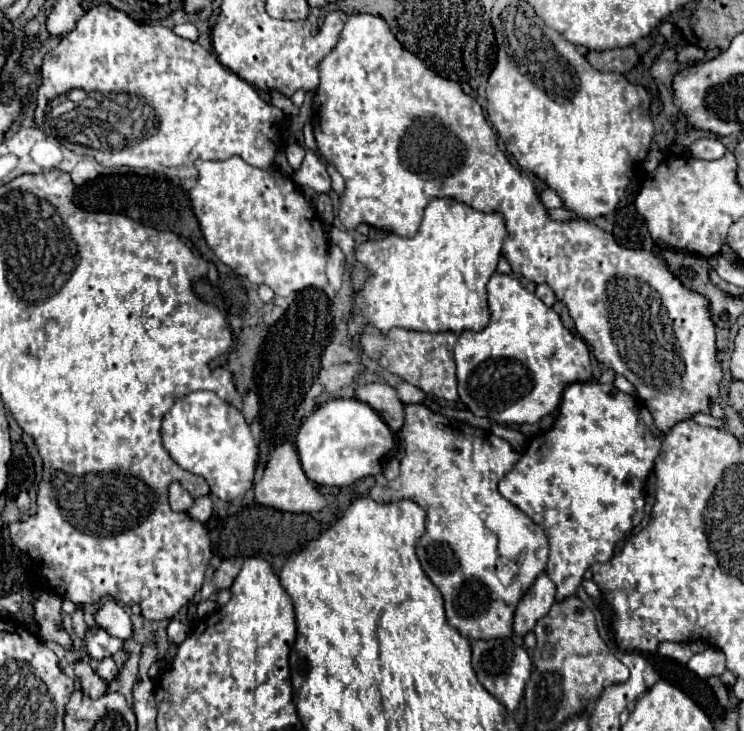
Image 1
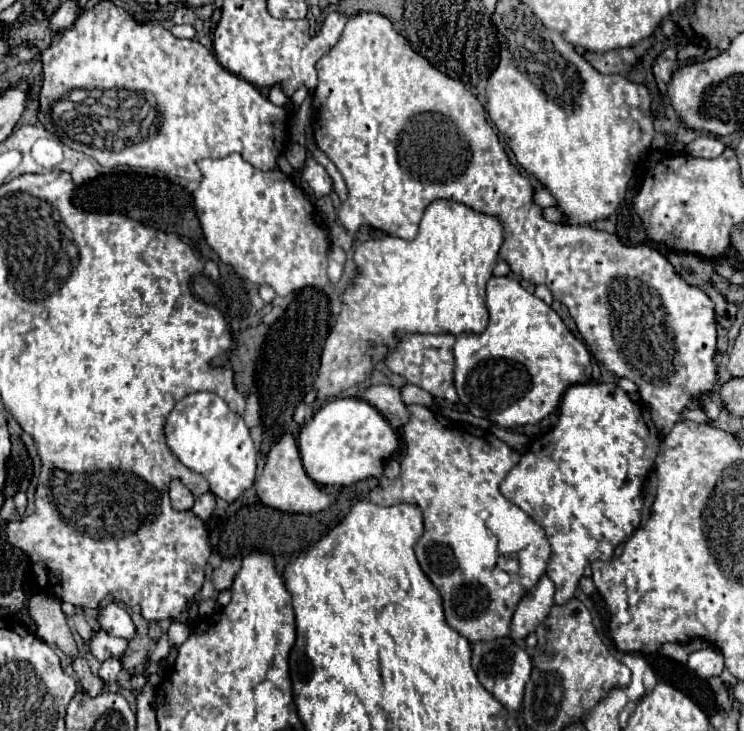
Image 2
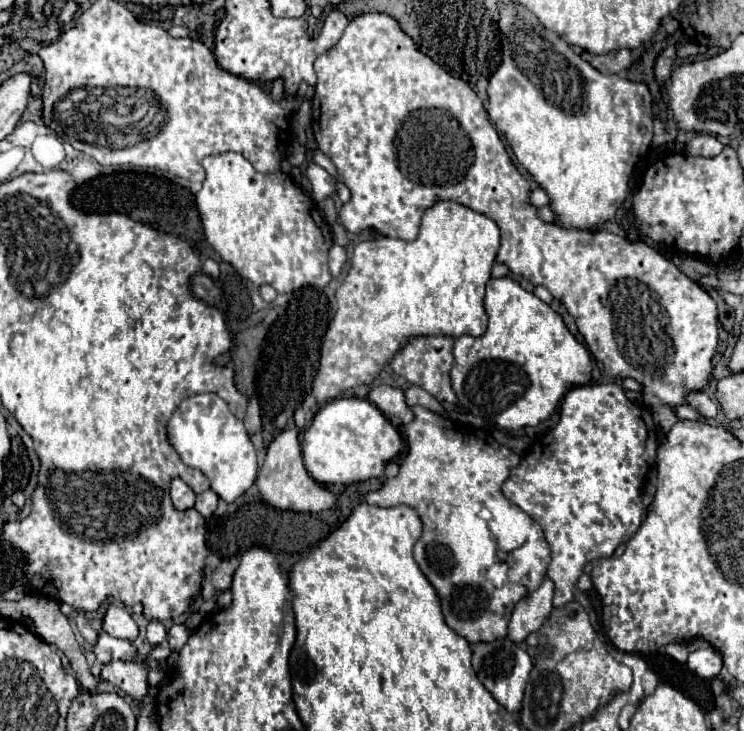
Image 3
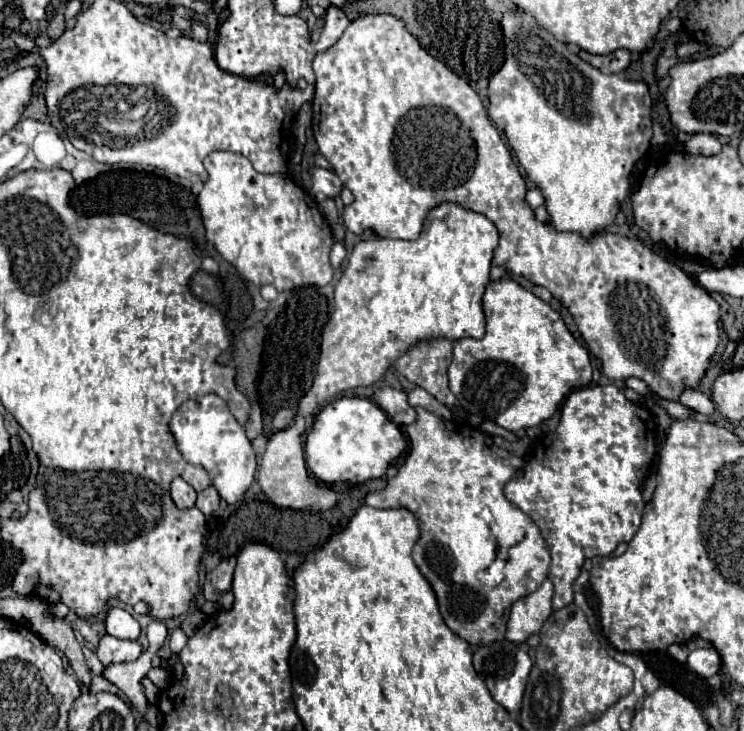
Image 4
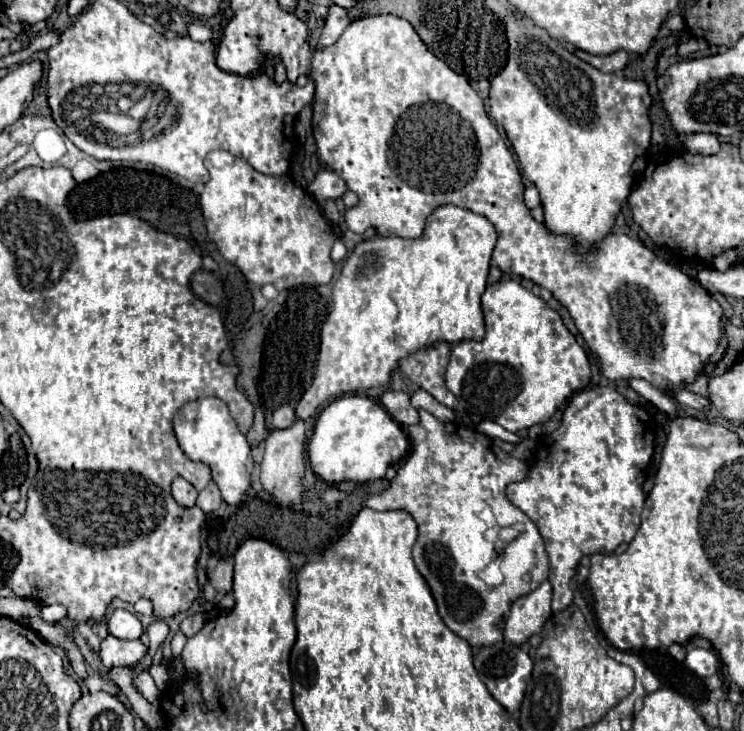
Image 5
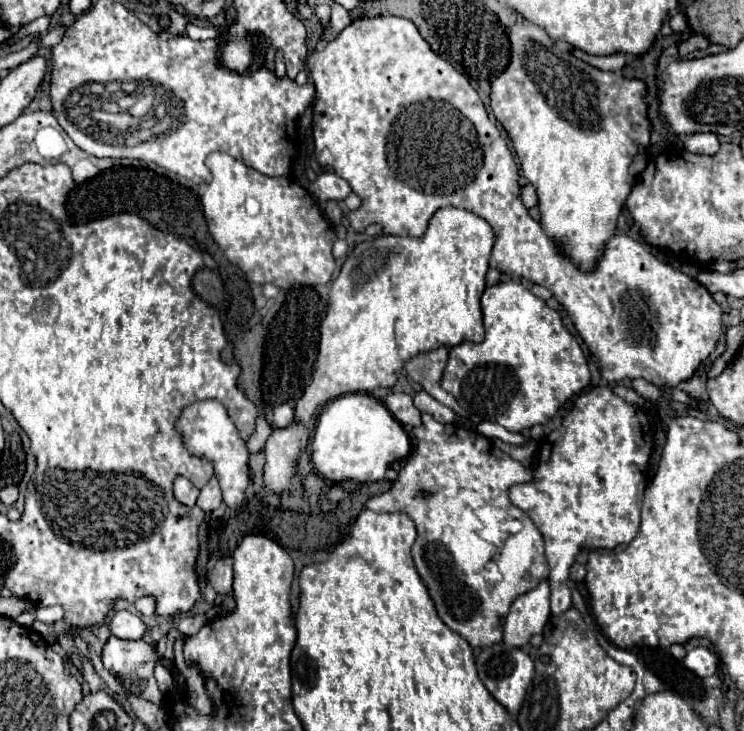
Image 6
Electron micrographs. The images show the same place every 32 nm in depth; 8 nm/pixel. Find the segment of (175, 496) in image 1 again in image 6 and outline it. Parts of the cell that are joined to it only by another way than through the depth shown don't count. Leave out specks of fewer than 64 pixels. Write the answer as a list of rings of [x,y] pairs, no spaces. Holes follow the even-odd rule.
[[[178,476],[178,478],[174,480],[174,496],[176,496],[182,504],[194,506],[198,494],[200,494],[200,490],[198,490],[190,480],[186,480],[184,476]]]

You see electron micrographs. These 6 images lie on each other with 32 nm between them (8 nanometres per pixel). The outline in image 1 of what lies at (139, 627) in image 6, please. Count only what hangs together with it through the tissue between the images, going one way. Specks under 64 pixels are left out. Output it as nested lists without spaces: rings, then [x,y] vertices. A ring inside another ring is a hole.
[[[106,602],[96,612],[96,624],[106,630],[110,636],[128,640],[132,638],[132,622],[130,614],[116,602]]]

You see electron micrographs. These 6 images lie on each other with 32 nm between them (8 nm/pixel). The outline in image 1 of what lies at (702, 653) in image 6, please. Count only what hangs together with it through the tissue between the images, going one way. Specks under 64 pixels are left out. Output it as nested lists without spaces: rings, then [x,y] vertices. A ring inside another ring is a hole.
[[[706,648],[704,652],[698,652],[688,660],[688,668],[700,678],[720,676],[726,670],[726,660],[718,648]]]

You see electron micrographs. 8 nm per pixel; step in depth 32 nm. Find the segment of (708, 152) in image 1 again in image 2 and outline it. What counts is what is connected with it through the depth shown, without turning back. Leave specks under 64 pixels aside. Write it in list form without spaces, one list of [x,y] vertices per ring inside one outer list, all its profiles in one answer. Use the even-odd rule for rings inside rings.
[[[698,136],[696,140],[692,140],[686,146],[686,152],[690,156],[698,156],[698,158],[716,158],[724,152],[724,148],[726,146],[714,136]]]

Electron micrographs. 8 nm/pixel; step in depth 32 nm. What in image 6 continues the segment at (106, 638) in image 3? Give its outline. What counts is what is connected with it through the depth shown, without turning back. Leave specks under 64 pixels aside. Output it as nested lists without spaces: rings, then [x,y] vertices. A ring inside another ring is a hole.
[[[110,636],[102,650],[102,662],[104,668],[112,676],[118,676],[126,688],[132,684],[132,694],[156,704],[160,702],[160,690],[154,678],[158,652],[150,642],[120,640]]]

